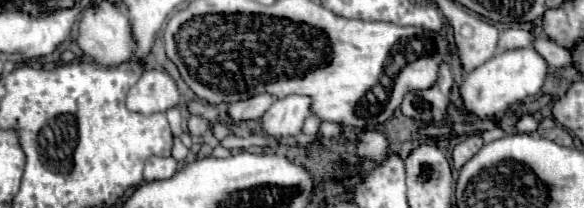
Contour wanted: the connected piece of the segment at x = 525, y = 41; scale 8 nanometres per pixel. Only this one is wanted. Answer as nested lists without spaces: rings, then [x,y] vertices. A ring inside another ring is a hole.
[[[504,30],[500,34],[500,42],[498,42],[498,50],[514,50],[514,48],[526,48],[532,46],[532,32],[528,30]]]

